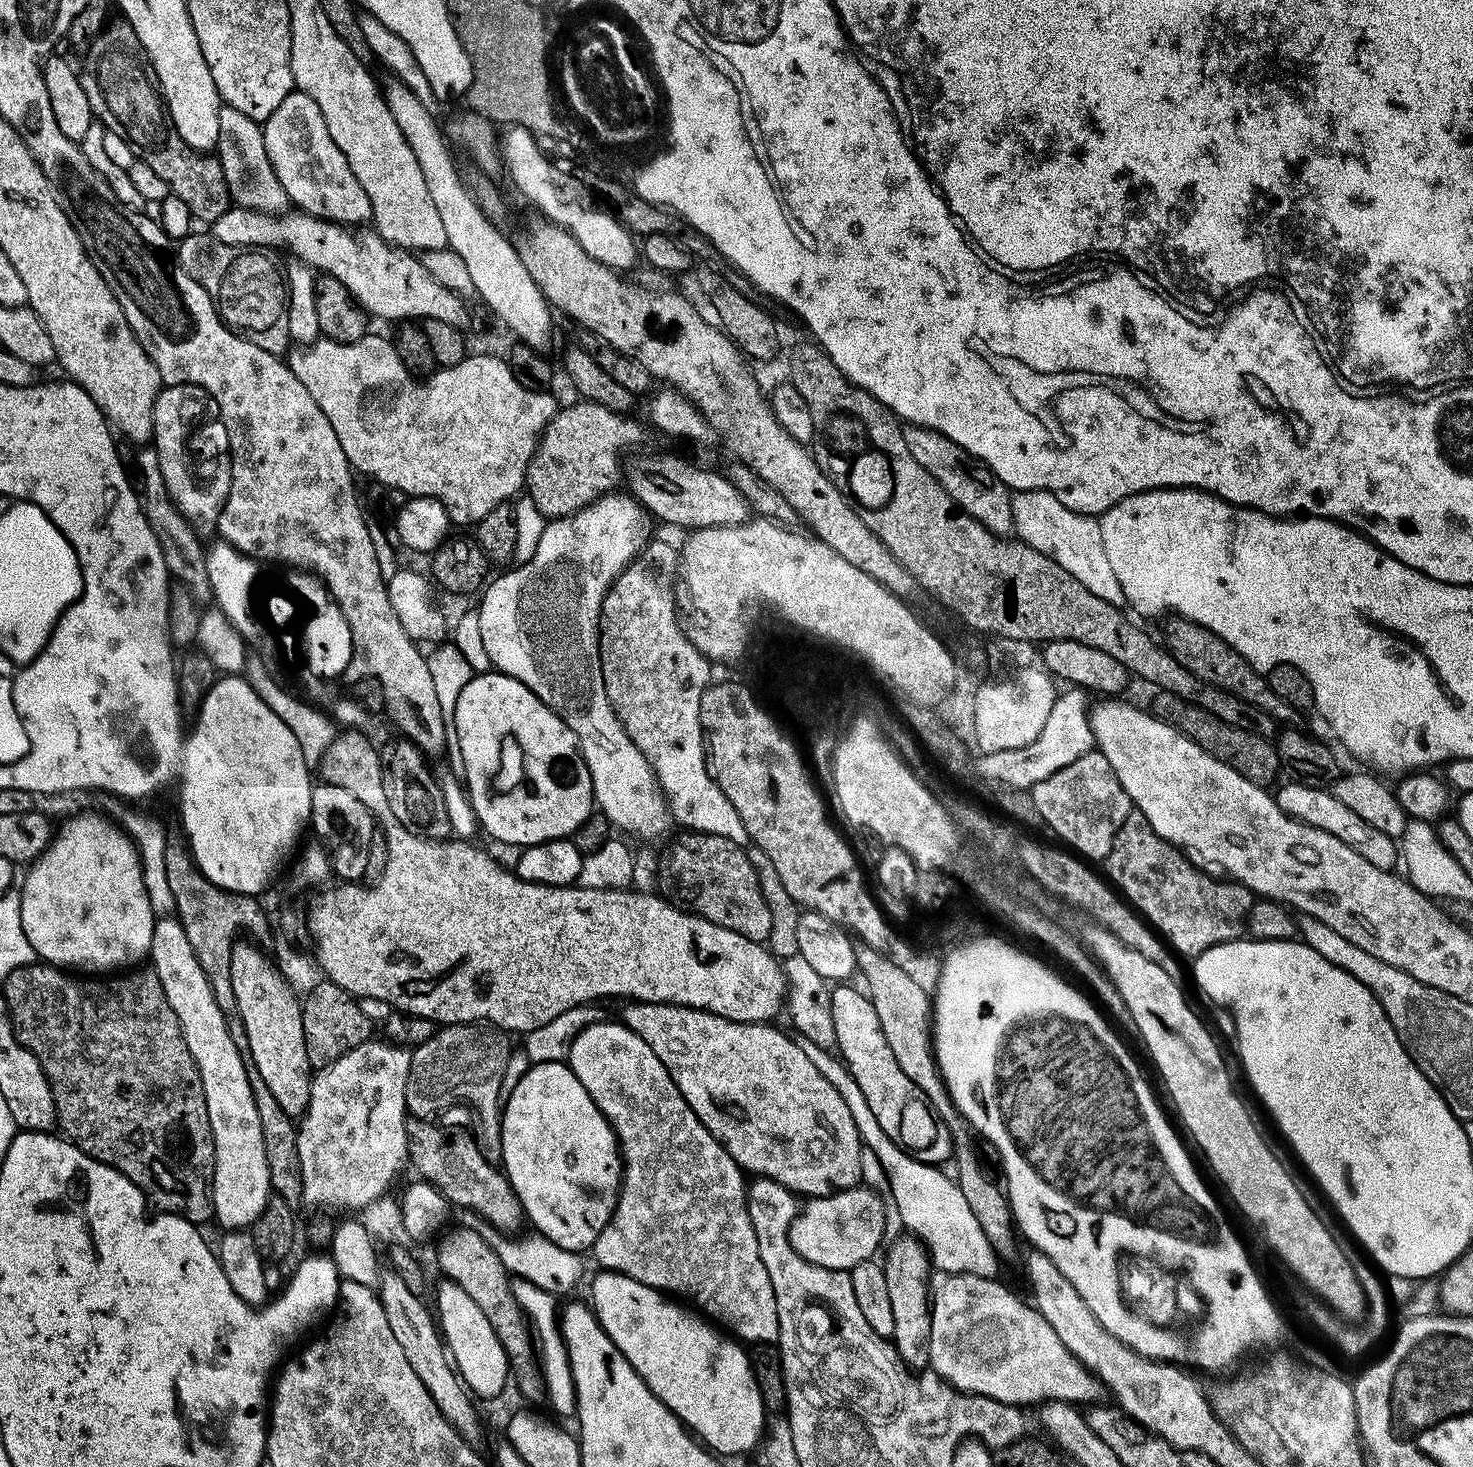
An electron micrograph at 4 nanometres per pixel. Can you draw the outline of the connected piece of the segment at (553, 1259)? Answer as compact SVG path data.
M468 1209L461 1211L459 1215L459 1223L463 1227L475 1225L476 1232L482 1234L483 1240L498 1254L499 1260L511 1275L528 1279L542 1290L555 1296L568 1293L577 1284L584 1268L581 1260L583 1257L579 1253L566 1251L565 1248L558 1247L536 1232L531 1233L532 1236L516 1241L515 1237L503 1233L492 1224L481 1220L476 1222L475 1213Z

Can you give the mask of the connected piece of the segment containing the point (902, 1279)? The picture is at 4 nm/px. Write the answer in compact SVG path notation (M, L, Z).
M901 1234L893 1244L886 1248L883 1256L882 1267L886 1274L886 1287L890 1294L890 1307L894 1314L894 1334L890 1338L891 1343L909 1369L927 1369L929 1367L930 1314L932 1313L928 1298L930 1279L928 1250L915 1236Z

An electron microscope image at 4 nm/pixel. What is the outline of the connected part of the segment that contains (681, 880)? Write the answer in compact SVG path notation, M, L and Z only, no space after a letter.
M691 830L681 833L660 860L659 891L664 899L718 926L726 926L726 930L734 930L751 940L767 941L771 928L770 908L745 849L718 834Z

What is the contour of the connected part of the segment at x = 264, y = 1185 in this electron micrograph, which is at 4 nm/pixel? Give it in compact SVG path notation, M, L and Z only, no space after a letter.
M175 918L157 919L152 939L150 967L153 972L158 974L158 982L162 982L166 1002L170 1002L170 1006L178 1014L180 1029L186 1038L186 1046L190 1050L190 1054L198 1066L198 1074L202 1078L202 1086L206 1094L206 1110L210 1118L212 1141L216 1151L214 1174L212 1175L212 1211L215 1223L220 1223L221 1229L224 1230L247 1229L256 1221L258 1214L262 1214L269 1196L273 1195L273 1191L270 1170L266 1166L266 1150L262 1146L261 1123L258 1122L254 1094L250 1090L250 1082L246 1078L246 1066L242 1066L238 1046L234 1046L234 1038L230 1038L230 1030L226 1026L222 1010L218 1010L218 1002L214 1002L210 982L206 982L206 974L202 974L202 966L198 966L198 958L194 958L194 954L190 950L190 941L186 939L186 930L182 930L179 920Z

